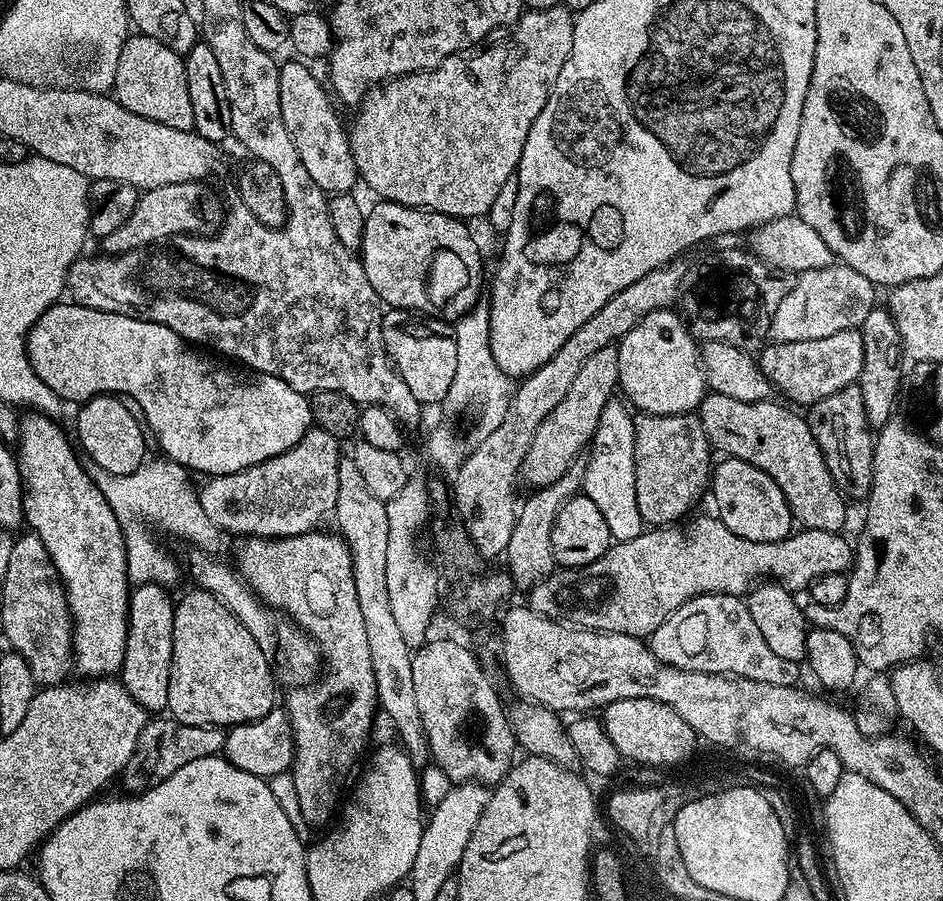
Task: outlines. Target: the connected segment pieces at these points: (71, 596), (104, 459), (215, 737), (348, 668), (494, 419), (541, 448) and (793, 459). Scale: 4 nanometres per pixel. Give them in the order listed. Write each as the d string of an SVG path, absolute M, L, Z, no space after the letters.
M28 412L19 419L16 439L16 464L23 481L24 519L27 527L46 546L68 599L72 615L72 655L74 668L84 678L108 678L119 673L124 661L128 637L128 597L130 583L127 574L127 546L123 530L109 502L97 484L90 479L63 430L53 417Z
M101 395L99 398L85 400L78 410L80 413L76 416L76 436L89 461L102 466L110 475L130 474L144 464L145 429L137 413L119 395Z
M152 718L140 731L140 746L132 761L124 767L122 781L123 791L128 794L139 794L151 788L153 784L161 784L174 770L182 770L186 762L198 762L198 758L218 756L224 750L225 729L220 726L190 726L180 724L171 718Z
M313 530L297 536L275 538L249 536L237 543L240 545L236 548L234 561L240 579L248 585L249 590L263 604L269 604L271 608L284 613L292 623L306 632L322 657L322 675L318 682L293 687L286 705L288 721L292 727L292 741L296 743L290 771L294 778L294 790L298 794L298 807L302 809L302 818L309 829L333 823L341 803L340 791L356 759L364 752L364 743L372 732L372 719L376 712L378 716L374 665L370 662L370 641L366 638L366 622L362 622L358 590L354 588L352 555L343 536L335 531L324 531Z
M477 306L455 321L454 331L458 342L458 370L454 370L454 382L448 391L446 407L452 412L471 412L476 416L477 437L490 434L494 426L502 422L514 391L513 377L502 374L490 354L488 345L488 309Z
M615 347L597 350L595 354L590 354L590 358L586 358L586 362L582 362L582 370L578 370L566 398L562 398L562 402L558 402L558 406L554 406L554 410L550 410L546 418L542 418L538 430L534 430L534 438L526 450L526 458L522 458L519 479L523 483L525 480L529 489L545 488L573 467L576 455L580 451L581 455L586 446L591 445L598 418L602 416L606 402L613 399L619 383L618 354Z
M709 391L700 402L698 415L702 422L702 430L706 434L709 445L717 453L725 457L737 456L739 460L750 462L758 470L762 470L782 490L786 502L792 511L793 521L801 529L813 528L839 533L844 524L845 497L837 488L834 478L830 478L830 470L826 466L826 458L822 458L822 450L818 450L818 442L814 442L814 434L810 430L807 419L800 416L791 407L783 408L780 404L772 404L771 399L758 402L738 401L737 398Z

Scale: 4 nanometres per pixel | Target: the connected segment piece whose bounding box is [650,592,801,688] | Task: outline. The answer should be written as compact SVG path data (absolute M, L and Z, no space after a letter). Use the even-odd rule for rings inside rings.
M717 592L710 596L695 596L686 601L658 630L654 630L650 637L650 647L653 654L664 664L681 668L683 672L709 672L723 676L741 676L750 678L754 682L770 682L770 686L786 686L787 688L799 685L801 665L795 660L778 658L770 646L766 646L766 638L762 638L762 630L750 618L747 603L738 596L723 596Z

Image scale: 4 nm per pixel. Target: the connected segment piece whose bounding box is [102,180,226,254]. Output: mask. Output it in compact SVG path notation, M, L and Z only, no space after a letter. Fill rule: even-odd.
M195 180L141 191L137 195L130 218L126 218L126 222L122 222L122 226L118 226L114 234L102 237L105 248L103 251L108 254L127 254L167 241L173 236L219 232L226 219L226 208L225 205L220 205L219 198L208 186L207 183Z

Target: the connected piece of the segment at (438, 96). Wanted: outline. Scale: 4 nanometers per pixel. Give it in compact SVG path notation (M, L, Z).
M558 2L552 8L528 10L521 15L511 29L512 41L503 48L496 44L488 48L484 56L476 56L473 60L468 58L453 58L445 60L439 68L431 72L412 72L408 76L398 76L379 86L373 87L359 105L356 117L352 120L352 128L347 129L348 144L352 148L352 157L356 163L356 170L361 181L364 180L377 192L379 199L393 204L404 204L407 208L422 208L425 212L441 212L447 216L455 216L457 220L471 221L471 216L487 217L494 206L494 198L498 198L498 190L506 181L516 175L516 167L522 158L522 150L526 146L526 134L530 134L530 126L542 114L542 106L546 106L548 95L552 92L554 82L566 62L570 58L570 50L574 46L574 26L576 21L574 13L563 3Z

